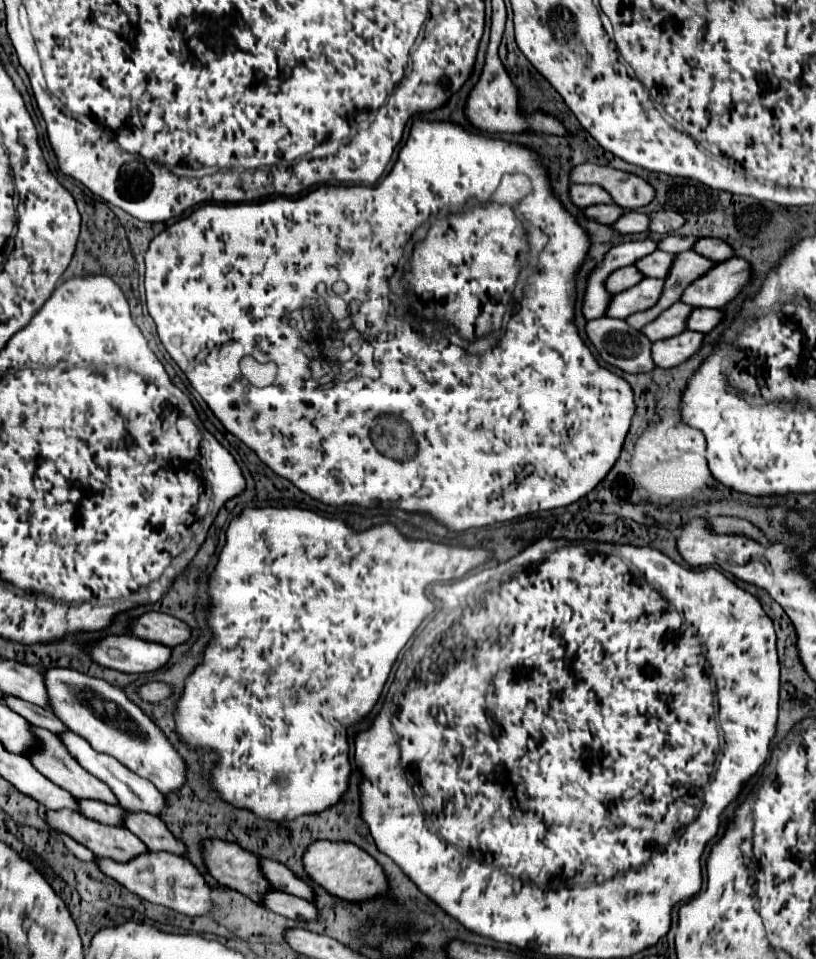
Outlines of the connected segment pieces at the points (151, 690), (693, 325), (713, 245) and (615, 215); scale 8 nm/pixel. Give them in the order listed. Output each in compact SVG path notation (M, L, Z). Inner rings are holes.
M154 681L154 683L146 683L144 687L140 687L138 693L140 693L142 699L152 701L152 703L158 703L158 701L162 701L162 699L166 699L166 697L172 695L172 687L168 683Z
M694 309L688 317L688 329L708 333L714 327L718 327L722 323L722 319L724 319L722 309Z
M708 237L708 239L700 239L696 245L694 245L694 251L698 251L700 255L708 257L708 259L714 259L714 261L724 261L724 259L732 259L736 257L736 253L732 251L732 247L728 247L726 241L722 239L716 239L716 237Z
M608 203L608 205L592 205L584 209L584 215L588 215L590 219L604 223L604 225L612 225L616 223L616 219L620 219L624 215L624 209L620 205Z

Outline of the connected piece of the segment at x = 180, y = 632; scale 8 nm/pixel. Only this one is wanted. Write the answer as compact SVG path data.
M150 611L150 613L144 613L142 617L138 617L134 621L132 631L140 639L156 641L156 643L162 643L168 647L186 643L192 633L192 629L184 621L180 621L172 615L166 615L166 613L156 613L156 611Z

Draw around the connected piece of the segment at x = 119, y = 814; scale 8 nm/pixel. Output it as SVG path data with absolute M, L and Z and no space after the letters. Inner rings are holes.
M78 799L82 813L88 819L94 819L98 823L106 823L106 825L116 825L116 827L124 827L124 809L122 807L114 807L114 805L106 805L102 801L92 801L92 799Z

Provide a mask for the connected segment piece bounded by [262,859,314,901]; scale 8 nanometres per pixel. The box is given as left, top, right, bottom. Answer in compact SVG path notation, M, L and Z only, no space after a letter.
M262 859L262 871L268 877L268 881L272 883L274 889L284 891L284 893L292 893L296 897L302 897L306 901L314 901L314 889L298 879L288 867L284 867L282 863L270 861L270 859Z

